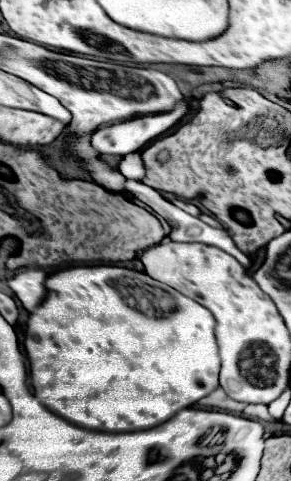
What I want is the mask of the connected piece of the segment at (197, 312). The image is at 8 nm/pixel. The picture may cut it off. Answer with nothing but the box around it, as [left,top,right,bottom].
[23,266,219,432]

